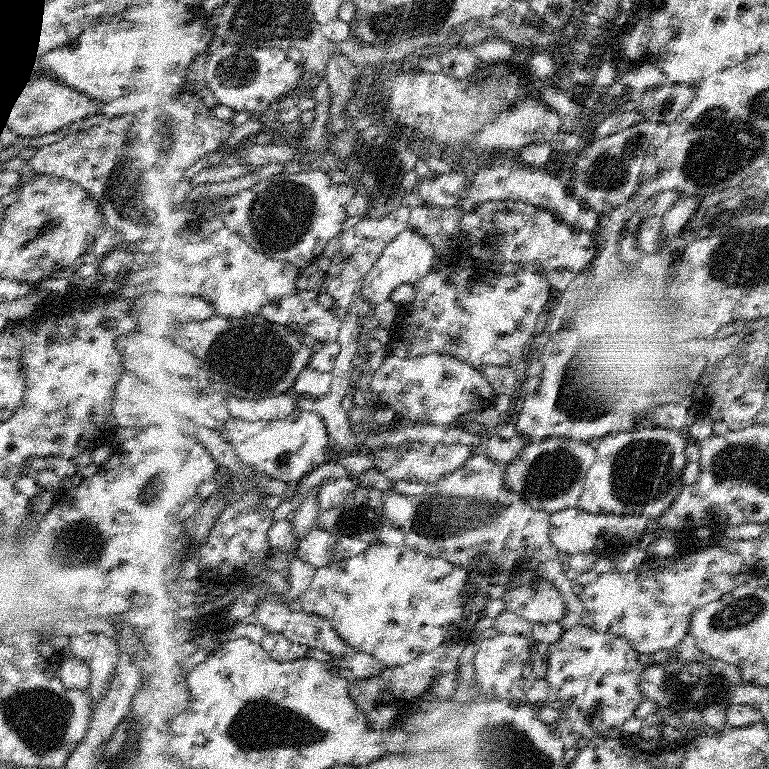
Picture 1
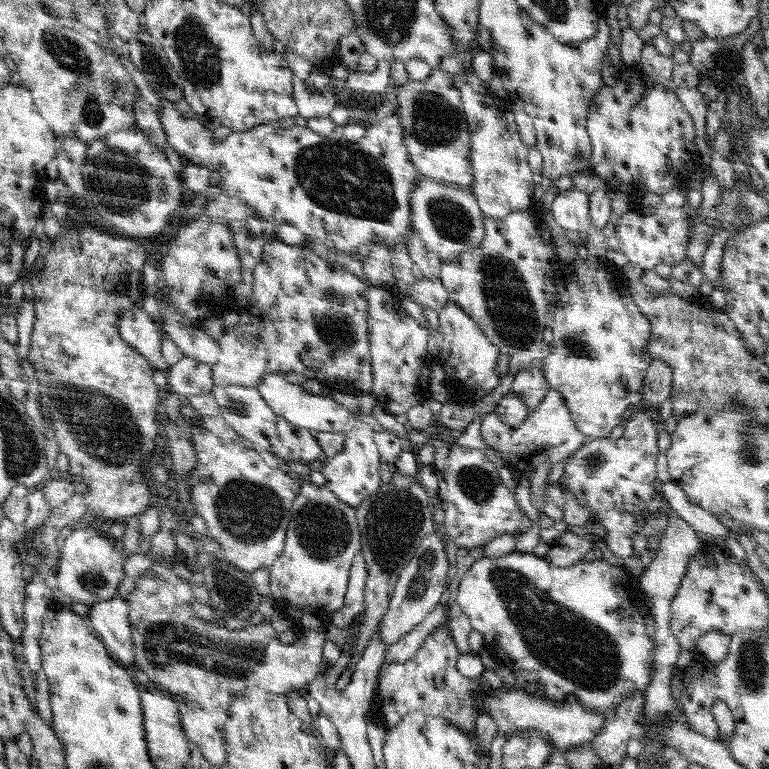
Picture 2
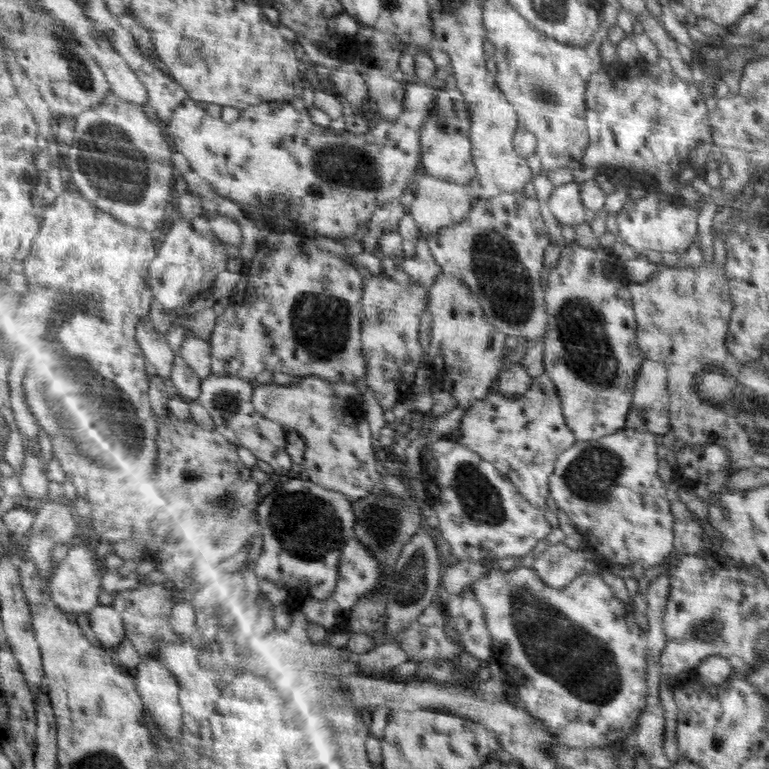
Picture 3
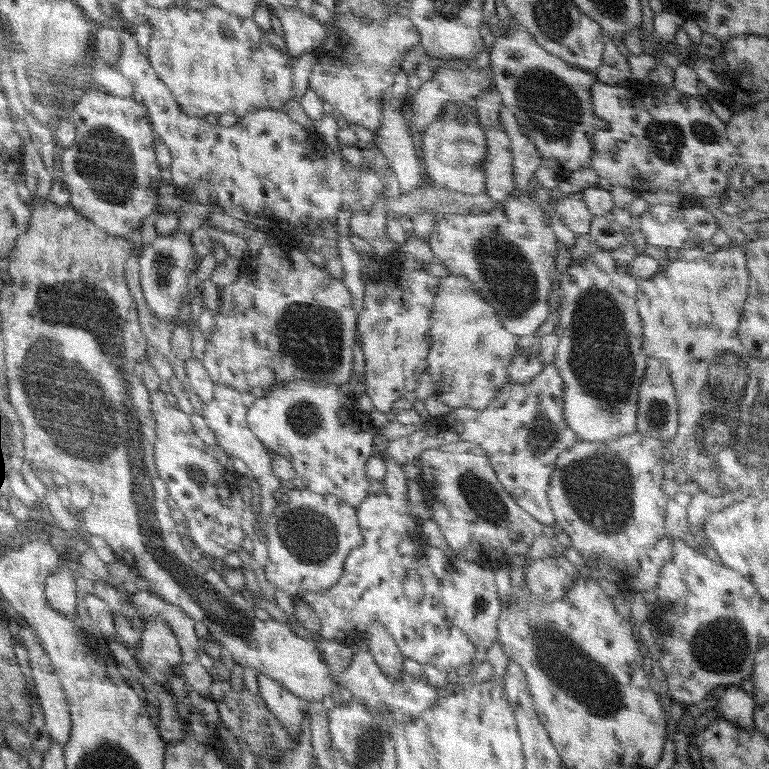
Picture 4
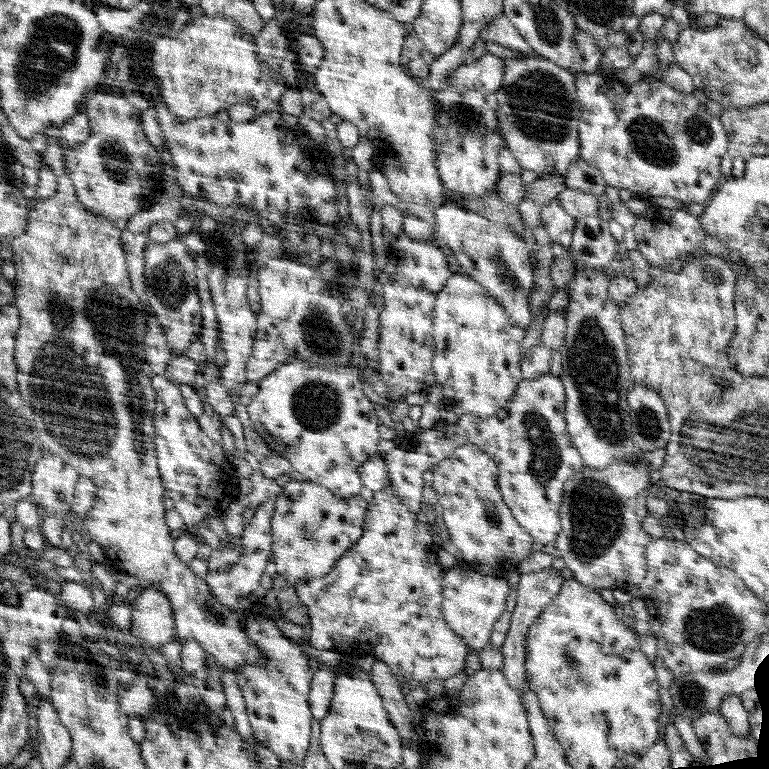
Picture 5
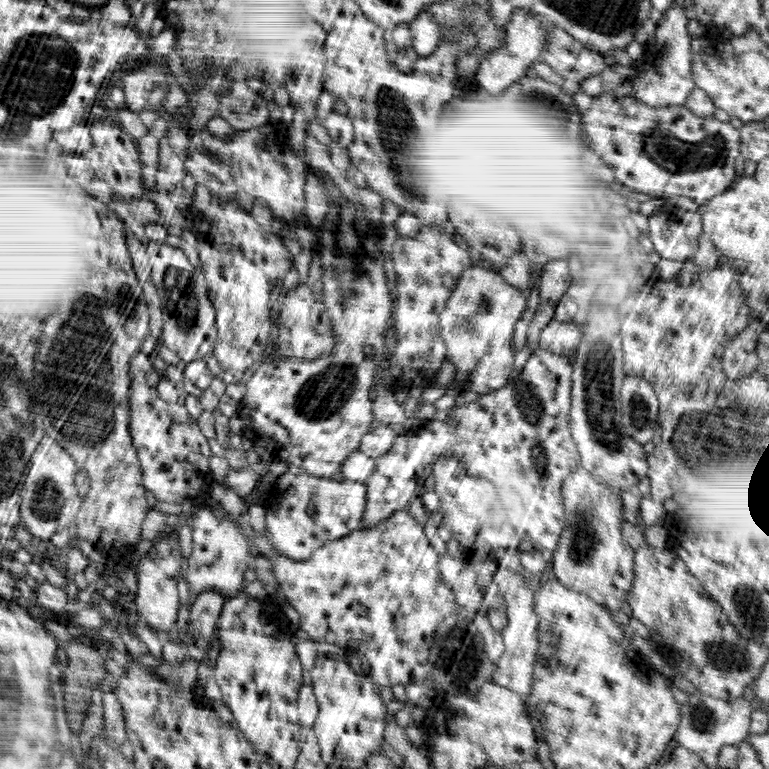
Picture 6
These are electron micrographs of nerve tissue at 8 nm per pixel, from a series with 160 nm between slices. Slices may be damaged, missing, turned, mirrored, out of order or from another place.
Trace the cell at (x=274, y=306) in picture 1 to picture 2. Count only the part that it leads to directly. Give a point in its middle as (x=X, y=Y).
(x=354, y=475)

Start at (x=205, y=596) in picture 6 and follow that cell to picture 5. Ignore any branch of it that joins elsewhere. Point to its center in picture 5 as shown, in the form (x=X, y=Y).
(x=231, y=586)

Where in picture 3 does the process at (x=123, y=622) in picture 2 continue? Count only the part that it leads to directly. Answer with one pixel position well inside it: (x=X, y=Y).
(x=106, y=623)

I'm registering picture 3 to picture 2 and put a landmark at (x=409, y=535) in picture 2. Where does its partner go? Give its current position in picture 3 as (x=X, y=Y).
(x=400, y=531)

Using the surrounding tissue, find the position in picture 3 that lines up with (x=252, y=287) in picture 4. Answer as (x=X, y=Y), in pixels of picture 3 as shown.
(x=262, y=278)

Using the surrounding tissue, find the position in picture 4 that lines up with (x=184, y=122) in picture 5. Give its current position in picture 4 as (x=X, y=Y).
(x=177, y=123)

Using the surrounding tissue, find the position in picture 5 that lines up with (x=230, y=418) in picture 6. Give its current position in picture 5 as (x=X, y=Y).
(x=234, y=417)

